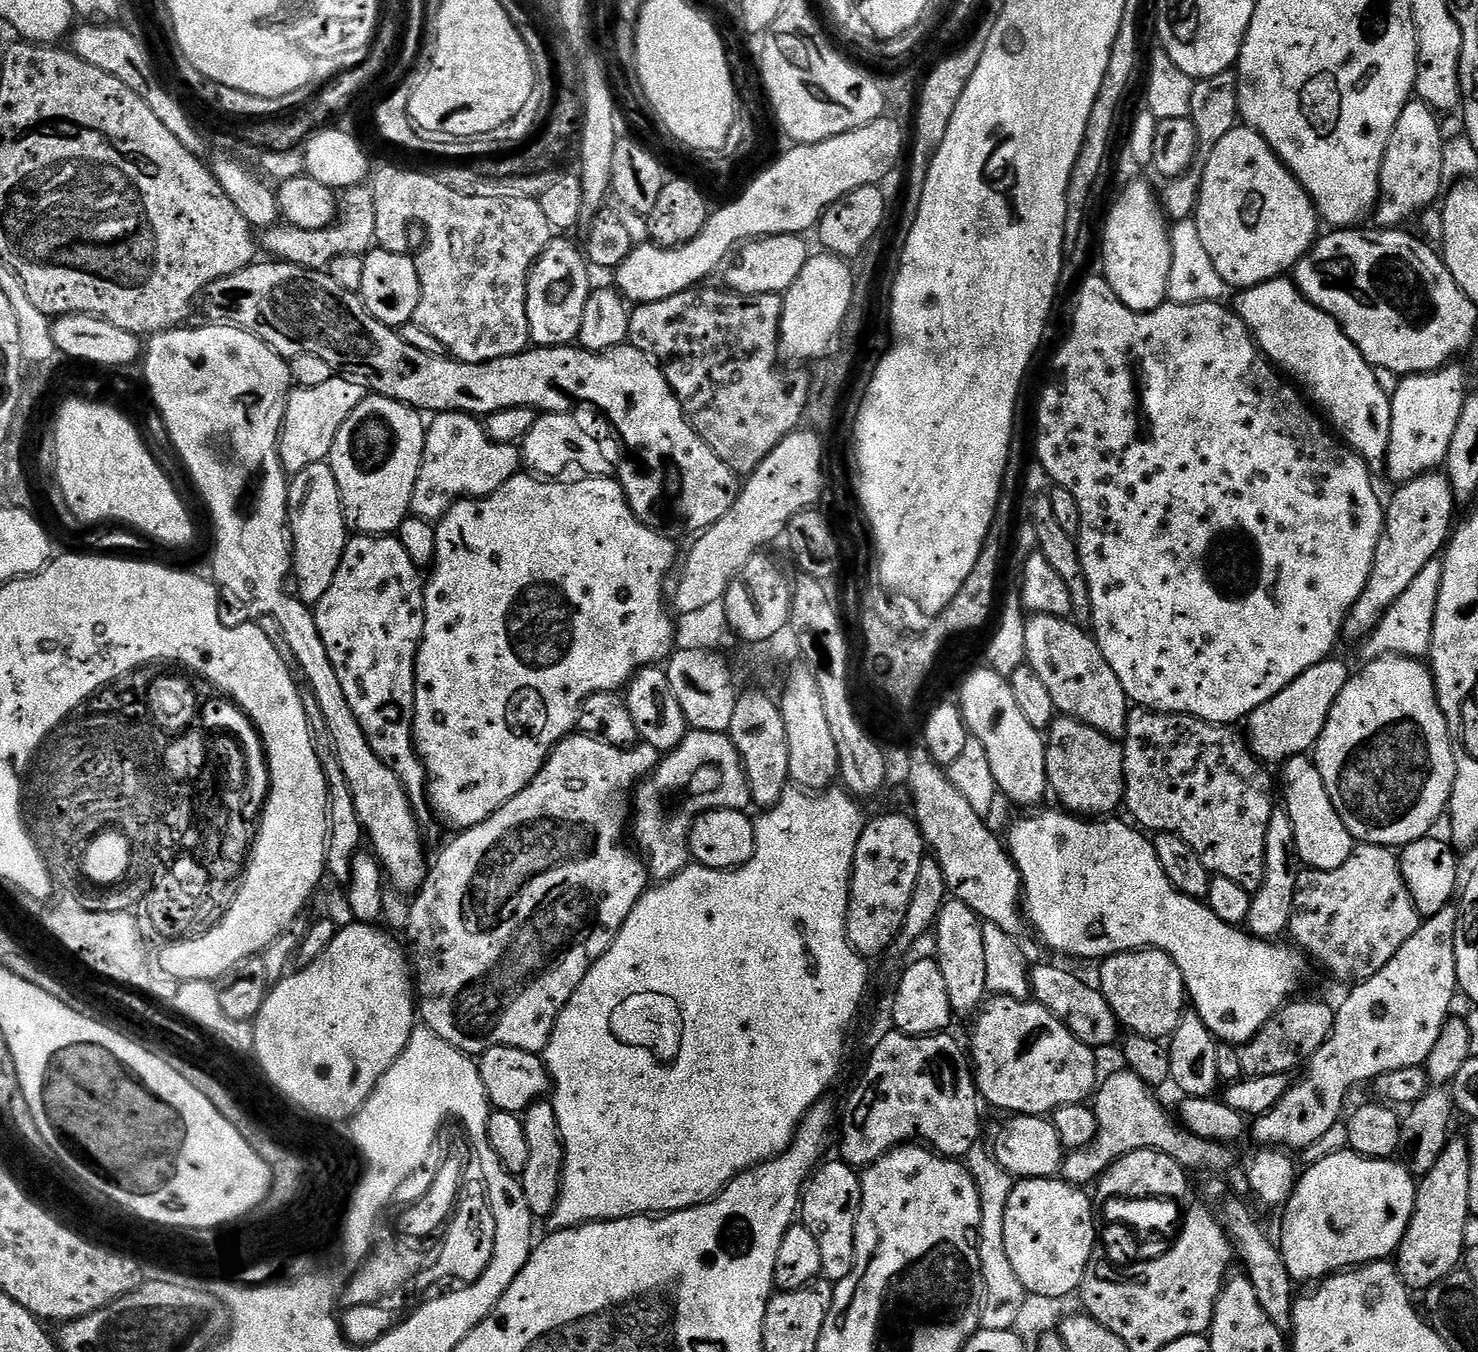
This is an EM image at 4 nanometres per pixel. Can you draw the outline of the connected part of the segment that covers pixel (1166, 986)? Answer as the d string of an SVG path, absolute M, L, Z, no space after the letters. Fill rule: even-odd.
M1157 948L1119 952L1107 957L1099 968L1100 993L1106 1002L1110 1002L1114 1014L1129 1033L1149 1036L1152 1040L1171 1037L1186 1011L1186 989L1182 970L1178 970L1176 963L1165 952Z

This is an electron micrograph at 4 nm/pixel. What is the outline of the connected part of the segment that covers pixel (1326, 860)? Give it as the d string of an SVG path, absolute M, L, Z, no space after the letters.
M1305 754L1284 761L1284 800L1283 807L1290 814L1290 822L1294 822L1294 842L1299 863L1305 869L1316 868L1320 872L1338 870L1346 858L1350 858L1354 841L1350 830L1342 822L1338 810L1334 810L1334 802L1330 802L1330 794L1326 794L1326 782L1322 782L1322 774L1318 770L1315 759Z

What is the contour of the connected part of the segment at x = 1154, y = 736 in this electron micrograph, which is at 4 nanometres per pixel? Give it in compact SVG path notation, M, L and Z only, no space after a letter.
M1133 707L1128 713L1128 721L1124 727L1122 737L1124 750L1123 807L1128 808L1129 814L1133 816L1131 819L1141 829L1149 830L1148 828L1152 828L1153 833L1169 832L1178 838L1182 838L1182 842L1186 842L1186 846L1190 846L1190 850L1194 850L1194 854L1198 854L1198 858L1202 858L1202 866L1206 866L1206 870L1211 872L1213 876L1230 878L1230 882L1238 882L1238 886L1242 886L1246 891L1254 894L1264 881L1266 830L1270 826L1270 814L1274 807L1274 801L1272 801L1272 776L1268 773L1271 771L1261 761L1257 760L1256 755L1252 753L1247 739L1241 733L1239 736L1235 732L1236 730L1235 727L1226 724L1211 724L1205 720L1198 719L1196 716L1179 716L1177 712L1152 712L1148 708Z

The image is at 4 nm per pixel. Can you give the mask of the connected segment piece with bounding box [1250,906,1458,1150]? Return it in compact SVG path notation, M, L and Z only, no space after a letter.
M1452 906L1427 917L1414 938L1402 945L1402 950L1398 950L1398 954L1394 954L1394 958L1390 958L1390 962L1386 962L1386 966L1382 966L1382 970L1378 970L1374 978L1361 980L1353 987L1356 989L1338 1004L1334 1030L1330 1030L1330 1038L1322 1042L1322 1046L1308 1061L1303 1069L1304 1077L1297 1084L1295 1081L1270 1111L1251 1121L1250 1136L1252 1132L1257 1145L1271 1146L1277 1150L1309 1148L1314 1142L1318 1142L1318 1138L1322 1138L1322 1134L1327 1134L1335 1124L1341 1123L1345 1115L1344 1103L1348 1100L1351 1088L1356 1088L1367 1080L1368 1083L1375 1082L1382 1074L1390 1074L1390 1070L1427 1065L1430 1050L1434 1050L1434 1042L1438 1042L1438 1034L1442 1034L1442 1026L1453 1011L1452 999L1458 996L1454 954L1457 919L1457 909Z

